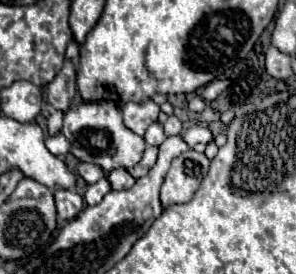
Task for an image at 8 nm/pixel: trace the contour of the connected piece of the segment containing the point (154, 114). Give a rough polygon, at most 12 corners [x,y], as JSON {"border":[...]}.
{"border":[[152,100],[124,104],[124,124],[138,136],[158,120]]}

